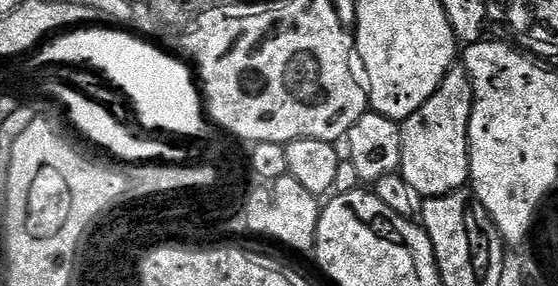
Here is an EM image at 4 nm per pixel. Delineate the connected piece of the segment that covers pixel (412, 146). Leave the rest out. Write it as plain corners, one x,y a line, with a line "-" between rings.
462,65
452,67
443,78
437,93
417,109
408,119
402,120
401,161
399,171
412,192
419,197
448,195
462,191
471,177
469,161
469,141
467,126
473,109
473,85
467,68

